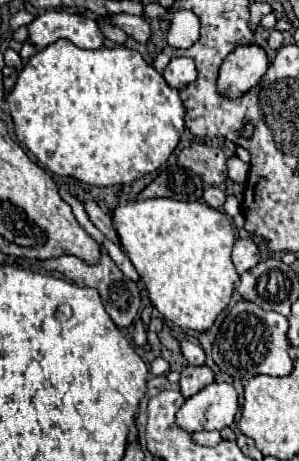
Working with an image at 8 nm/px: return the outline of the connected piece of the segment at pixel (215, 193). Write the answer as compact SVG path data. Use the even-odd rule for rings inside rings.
M207 186L205 188L205 194L203 194L203 200L205 204L209 204L211 208L221 208L227 200L227 194L221 190L221 188L215 188L215 186Z

